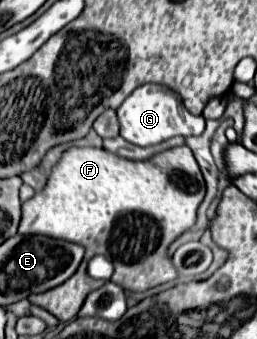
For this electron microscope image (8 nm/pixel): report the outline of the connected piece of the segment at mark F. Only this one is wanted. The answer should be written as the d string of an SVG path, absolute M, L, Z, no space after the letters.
M186 144L164 150L164 168L158 166L154 160L144 160L144 162L126 160L104 148L68 148L62 154L60 162L52 168L52 174L50 174L44 190L36 192L30 200L22 203L22 222L20 222L18 232L22 236L44 234L44 236L84 244L86 260L82 262L78 272L70 280L66 280L58 288L52 288L44 294L28 296L28 300L32 304L38 304L40 308L52 312L62 322L76 318L86 296L92 290L106 284L106 280L96 280L96 278L88 276L86 264L96 254L110 258L110 262L114 264L114 274L112 274L110 282L120 284L122 288L128 288L132 292L144 292L148 288L154 288L158 284L178 278L178 272L176 272L174 264L170 264L166 250L180 234L184 234L186 230L190 230L194 226L196 210L198 210L200 202L204 200L204 194L206 194L206 184L204 184L202 172L198 168L198 162L196 162L192 150Z

